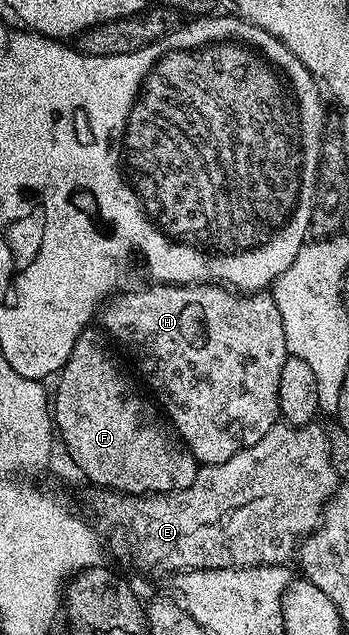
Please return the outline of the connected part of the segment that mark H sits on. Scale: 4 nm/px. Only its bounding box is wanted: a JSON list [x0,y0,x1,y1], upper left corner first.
[100,284,290,464]

